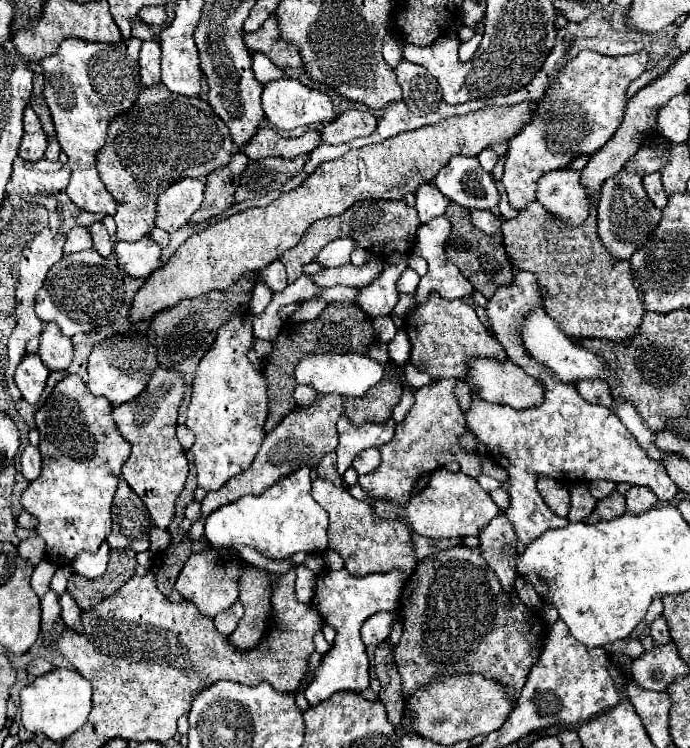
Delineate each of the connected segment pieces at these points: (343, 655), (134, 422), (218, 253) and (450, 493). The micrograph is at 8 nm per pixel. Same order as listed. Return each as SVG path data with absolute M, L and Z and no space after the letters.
M347 569L341 571L325 571L317 577L317 589L313 601L323 617L323 621L337 629L337 637L329 653L323 655L319 667L315 669L315 677L309 687L303 691L309 705L329 699L337 691L363 691L369 687L369 659L365 653L365 645L359 637L359 629L367 617L377 611L395 611L399 605L399 595L405 583L405 573L389 571L389 573L371 573L365 577L353 577Z
M157 367L139 399L113 407L113 419L123 439L131 445L131 457L123 465L123 479L143 499L153 523L167 529L175 515L175 501L187 479L187 457L175 437L177 409L185 395L181 373Z
M531 103L487 107L439 121L437 125L399 133L377 145L351 149L335 161L321 163L299 189L283 193L271 205L215 221L191 235L159 271L147 277L133 299L129 315L133 321L151 319L157 311L173 307L181 299L201 297L211 289L227 289L241 275L259 271L287 249L293 249L317 219L341 215L353 203L365 199L403 199L405 193L417 191L421 183L429 183L455 153L467 157L479 155L485 147L515 137L531 119Z
M445 467L437 469L431 473L429 483L423 491L419 491L417 495L413 495L409 499L409 503L405 507L397 507L395 503L387 501L387 499L377 499L371 501L367 491L361 489L361 485L353 485L349 487L349 493L355 499L361 501L369 501L373 515L377 519L383 521L403 521L409 525L409 529L417 535L423 537L431 537L431 539L461 539L467 535L479 535L479 531L493 519L499 515L499 507L493 503L491 495L487 491L483 491L477 483L477 479L459 473L451 473Z

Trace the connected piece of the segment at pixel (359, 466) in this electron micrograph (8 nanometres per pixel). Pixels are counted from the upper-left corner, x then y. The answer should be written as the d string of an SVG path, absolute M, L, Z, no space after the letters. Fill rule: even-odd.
M365 449L363 453L359 453L357 459L353 461L353 467L359 475L375 471L375 467L379 467L379 449Z

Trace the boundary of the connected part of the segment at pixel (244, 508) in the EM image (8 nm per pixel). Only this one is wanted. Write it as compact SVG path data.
M299 467L261 495L241 497L207 517L205 537L215 547L247 545L269 559L291 557L297 551L323 553L327 549L327 513L311 497L309 469Z

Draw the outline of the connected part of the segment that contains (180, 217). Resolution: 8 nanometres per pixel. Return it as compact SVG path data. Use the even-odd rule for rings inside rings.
M181 179L173 183L157 200L155 224L167 233L183 227L195 209L203 203L205 183L201 179Z

